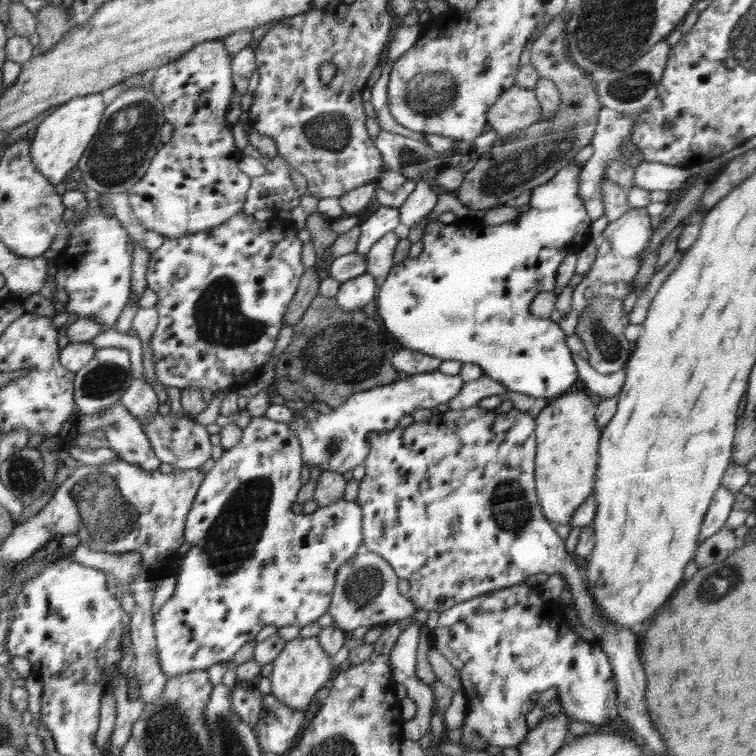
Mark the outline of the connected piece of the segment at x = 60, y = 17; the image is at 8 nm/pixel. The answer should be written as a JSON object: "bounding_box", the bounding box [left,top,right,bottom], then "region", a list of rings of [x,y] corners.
{"bounding_box":[35,3,72,52],"region":[[[66,3],[58,6],[49,5],[35,12],[36,32],[40,36],[39,44],[42,52],[46,52],[53,44],[56,44],[59,38],[72,28],[65,5]]]}

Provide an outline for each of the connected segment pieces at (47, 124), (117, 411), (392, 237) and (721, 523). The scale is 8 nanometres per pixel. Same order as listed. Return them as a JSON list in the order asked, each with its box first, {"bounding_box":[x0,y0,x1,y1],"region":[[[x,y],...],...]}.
[{"bounding_box":[31,93,105,185],"region":[[[101,93],[74,97],[56,108],[38,125],[36,136],[31,141],[31,159],[53,185],[62,183],[66,174],[79,164],[80,157],[98,132],[105,109]]]},{"bounding_box":[76,402,160,471],"region":[[[120,402],[112,405],[110,408],[93,415],[81,414],[76,419],[76,427],[78,434],[90,434],[96,429],[102,429],[106,436],[108,447],[118,455],[124,462],[138,465],[145,471],[158,471],[160,468],[160,460],[156,458],[150,445],[150,440],[146,433],[142,430],[141,422],[133,414],[130,414]]]},{"bounding_box":[366,233,399,288],"region":[[[388,233],[382,239],[375,242],[368,254],[366,270],[376,279],[376,288],[380,288],[385,281],[390,269],[395,265],[393,254],[396,250],[399,238],[396,233]]]},{"bounding_box":[699,487,735,544],"region":[[[720,487],[716,492],[703,524],[703,532],[699,533],[700,544],[726,526],[726,519],[734,508],[735,495],[735,493],[724,487]]]}]

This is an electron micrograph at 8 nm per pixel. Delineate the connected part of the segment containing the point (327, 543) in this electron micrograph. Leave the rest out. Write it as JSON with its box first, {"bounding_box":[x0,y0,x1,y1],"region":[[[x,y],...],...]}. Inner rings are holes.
{"bounding_box":[153,415,363,677],"region":[[[262,415],[250,419],[250,423],[243,429],[240,443],[236,447],[224,451],[221,458],[215,461],[214,467],[206,474],[206,480],[199,486],[198,496],[195,497],[194,504],[187,514],[186,541],[190,544],[190,549],[182,556],[179,564],[175,595],[154,616],[153,629],[157,657],[161,669],[167,677],[178,676],[182,672],[188,672],[188,670],[205,671],[214,664],[232,660],[236,650],[240,650],[246,642],[254,640],[254,636],[264,626],[274,624],[278,629],[283,626],[299,626],[302,628],[307,624],[312,624],[328,612],[334,592],[336,570],[348,558],[352,558],[358,547],[363,543],[363,511],[357,501],[347,501],[342,498],[329,506],[330,512],[324,512],[324,526],[298,526],[298,524],[294,524],[290,508],[296,502],[296,492],[300,488],[302,458],[299,438],[292,432],[289,424],[276,422]]]}

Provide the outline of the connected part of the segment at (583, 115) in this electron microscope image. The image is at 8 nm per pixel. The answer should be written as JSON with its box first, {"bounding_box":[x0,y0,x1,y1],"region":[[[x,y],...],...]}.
{"bounding_box":[454,10,605,211],"region":[[[561,10],[552,12],[552,19],[537,34],[530,48],[531,65],[541,78],[554,81],[558,96],[561,97],[562,103],[558,106],[556,118],[552,121],[540,120],[538,124],[512,134],[512,139],[499,139],[499,142],[480,155],[479,161],[465,173],[464,182],[454,192],[456,198],[468,209],[476,211],[492,208],[492,206],[502,206],[506,200],[512,200],[522,192],[528,192],[532,188],[543,185],[546,181],[550,181],[560,169],[570,165],[579,150],[584,150],[584,146],[592,146],[592,141],[595,140],[600,114],[605,108],[604,103],[600,102],[599,93],[596,90],[597,81],[578,65],[570,64],[564,56],[564,19],[559,12],[562,13]]]}

